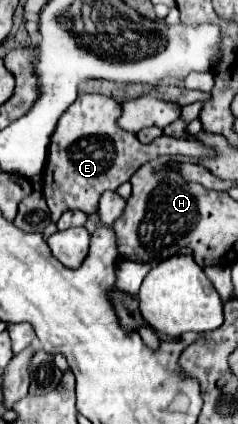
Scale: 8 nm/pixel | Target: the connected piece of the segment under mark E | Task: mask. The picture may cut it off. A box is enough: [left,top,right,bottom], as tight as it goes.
[43,94,211,222]

